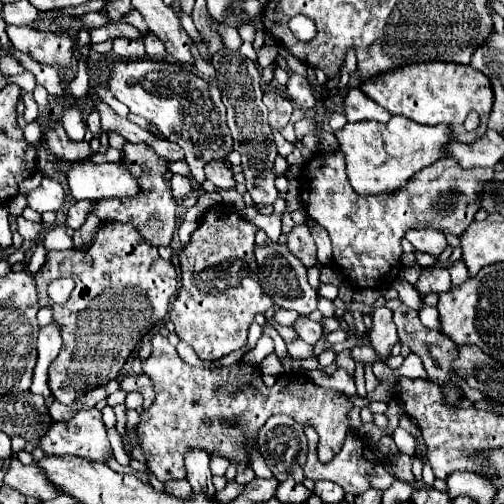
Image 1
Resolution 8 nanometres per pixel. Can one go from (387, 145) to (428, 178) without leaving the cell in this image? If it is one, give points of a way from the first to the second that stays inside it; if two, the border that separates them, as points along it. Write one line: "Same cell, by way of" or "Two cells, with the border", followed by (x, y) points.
Two cells, with the border (338, 148), (345, 154), (346, 174), (349, 181), (353, 189), (362, 196), (398, 191), (400, 188), (405, 187), (419, 171), (450, 156)

